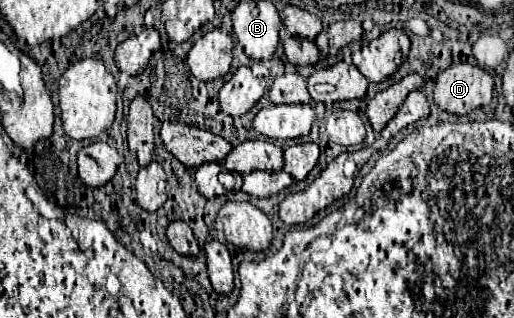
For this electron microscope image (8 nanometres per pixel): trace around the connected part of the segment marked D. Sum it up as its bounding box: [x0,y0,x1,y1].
[433,65,493,115]

